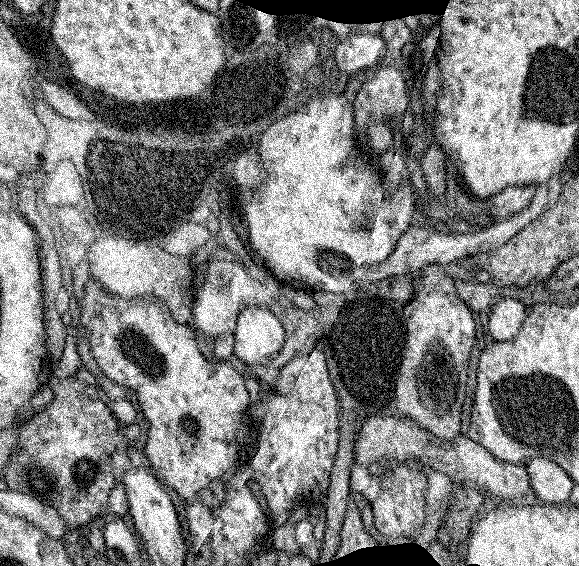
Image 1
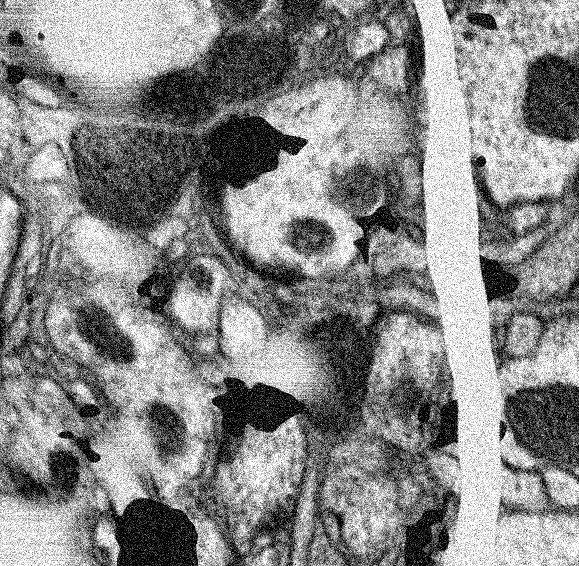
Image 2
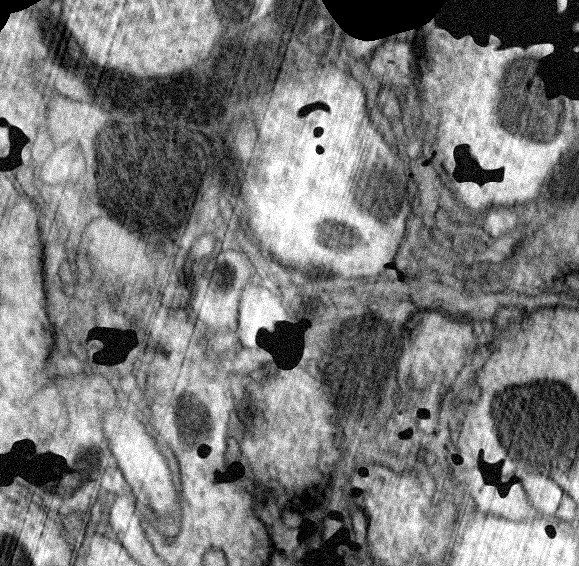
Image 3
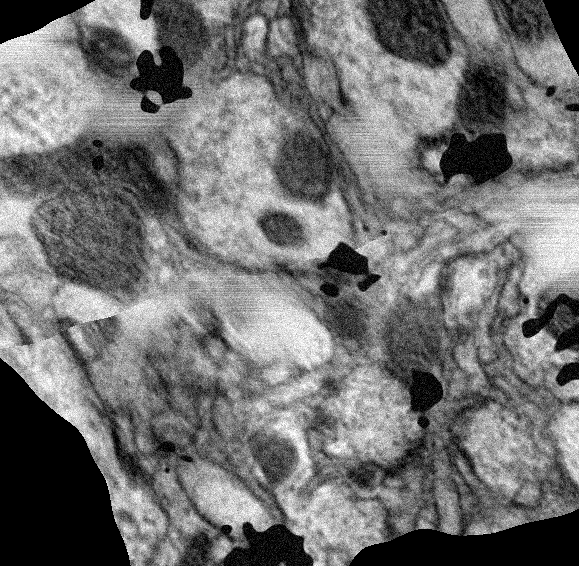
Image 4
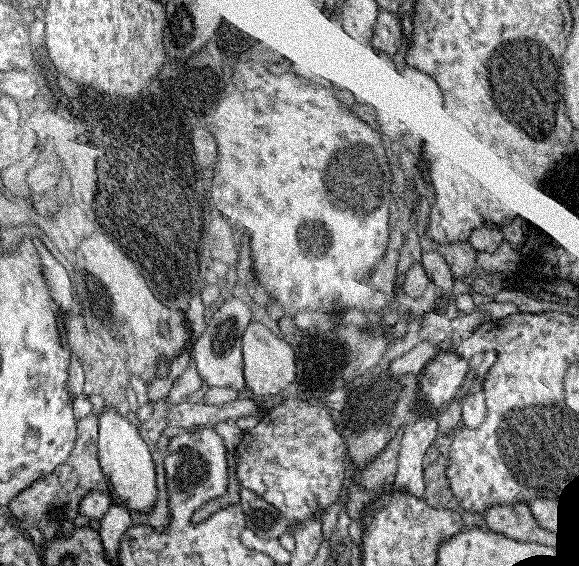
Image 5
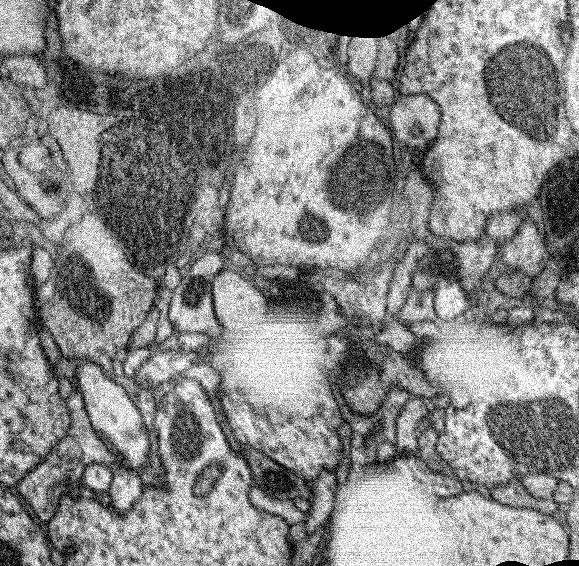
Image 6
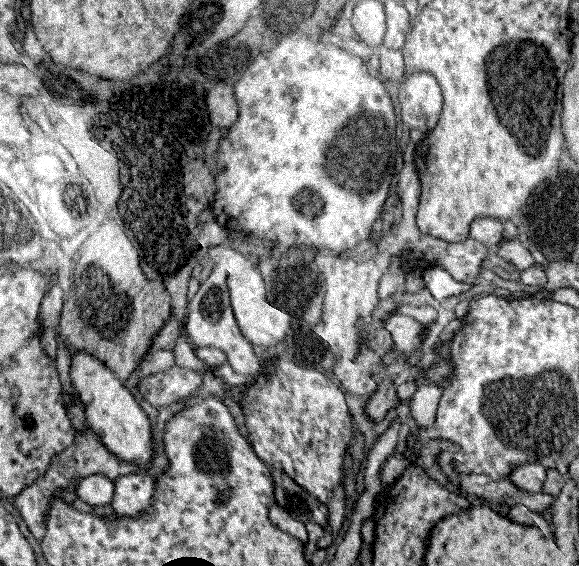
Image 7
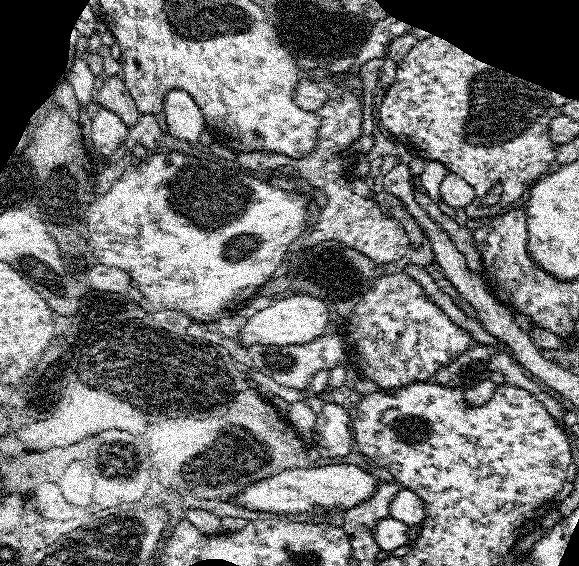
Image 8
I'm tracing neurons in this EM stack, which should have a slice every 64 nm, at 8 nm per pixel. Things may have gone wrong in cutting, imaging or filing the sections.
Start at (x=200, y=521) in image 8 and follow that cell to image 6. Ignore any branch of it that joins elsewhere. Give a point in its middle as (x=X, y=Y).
(x=42, y=293)

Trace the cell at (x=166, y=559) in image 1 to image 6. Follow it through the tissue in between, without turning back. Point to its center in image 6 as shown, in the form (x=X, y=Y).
(x=111, y=411)

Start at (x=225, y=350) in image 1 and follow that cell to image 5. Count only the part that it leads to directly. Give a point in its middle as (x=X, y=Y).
(x=220, y=396)

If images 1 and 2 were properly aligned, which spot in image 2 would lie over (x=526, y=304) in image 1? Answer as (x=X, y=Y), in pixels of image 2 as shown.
(x=544, y=321)

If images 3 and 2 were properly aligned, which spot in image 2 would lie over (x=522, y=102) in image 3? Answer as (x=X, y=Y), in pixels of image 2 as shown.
(x=545, y=100)

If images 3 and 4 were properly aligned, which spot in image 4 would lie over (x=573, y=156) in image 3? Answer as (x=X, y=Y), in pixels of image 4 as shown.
(x=477, y=71)

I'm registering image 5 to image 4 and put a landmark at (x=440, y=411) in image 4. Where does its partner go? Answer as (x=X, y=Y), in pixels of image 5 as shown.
(x=361, y=485)

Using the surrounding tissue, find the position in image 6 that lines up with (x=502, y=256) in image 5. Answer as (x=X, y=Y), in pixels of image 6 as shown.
(x=525, y=245)

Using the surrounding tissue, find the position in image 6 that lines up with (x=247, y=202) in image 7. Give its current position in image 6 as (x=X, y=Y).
(x=250, y=227)

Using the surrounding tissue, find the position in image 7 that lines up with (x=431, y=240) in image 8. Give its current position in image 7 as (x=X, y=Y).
(x=386, y=421)

